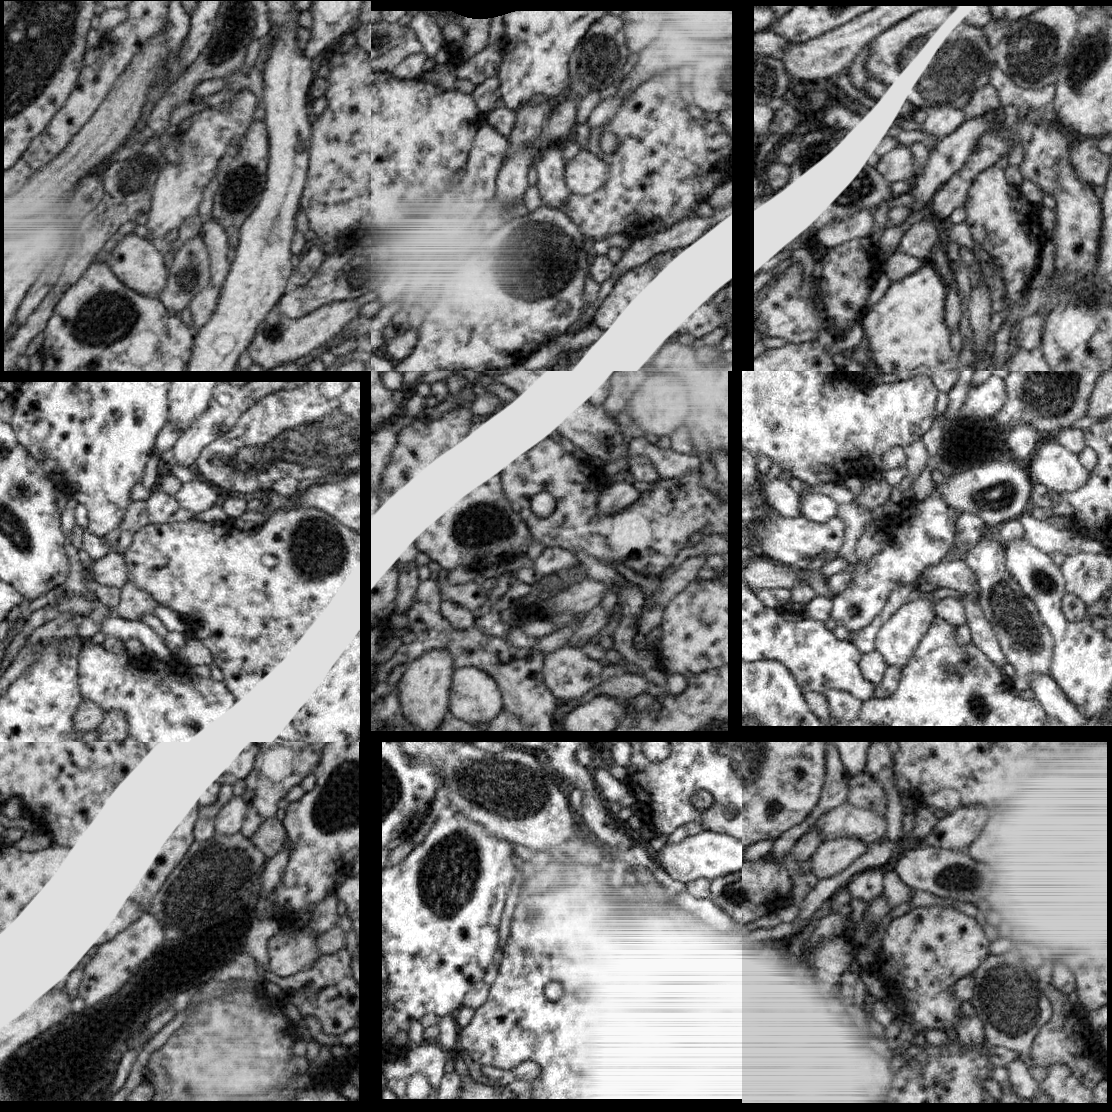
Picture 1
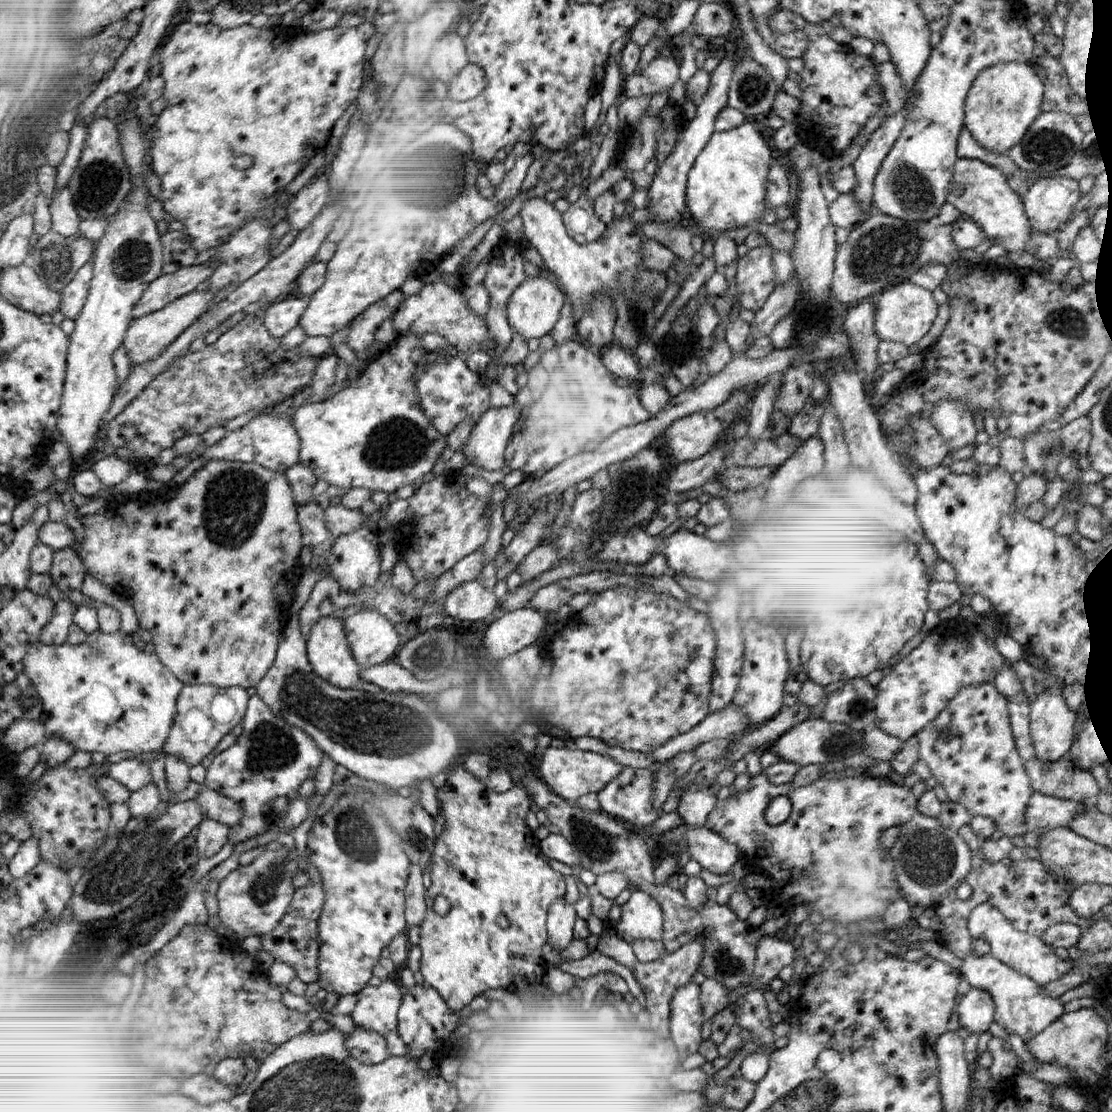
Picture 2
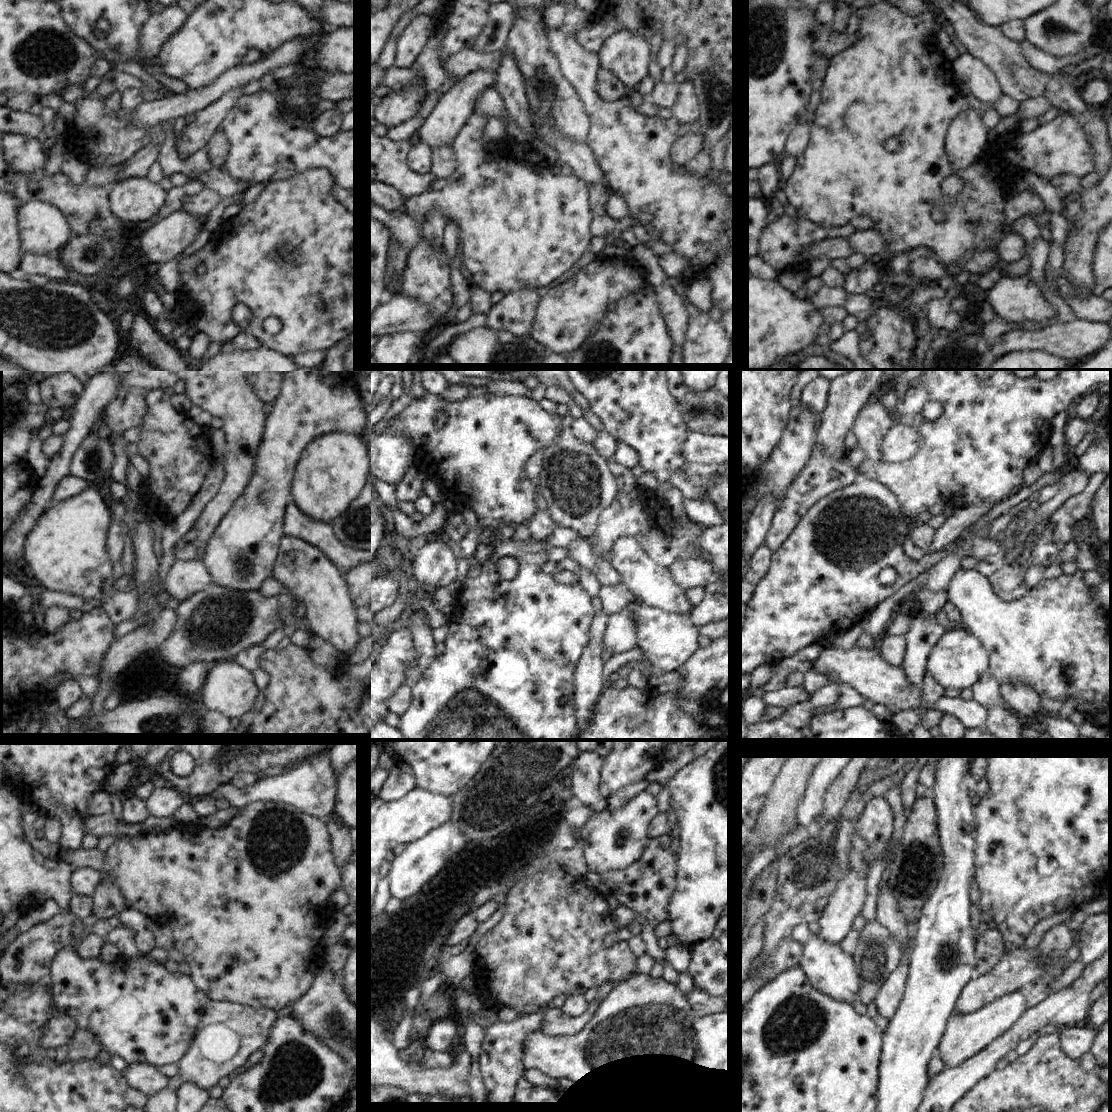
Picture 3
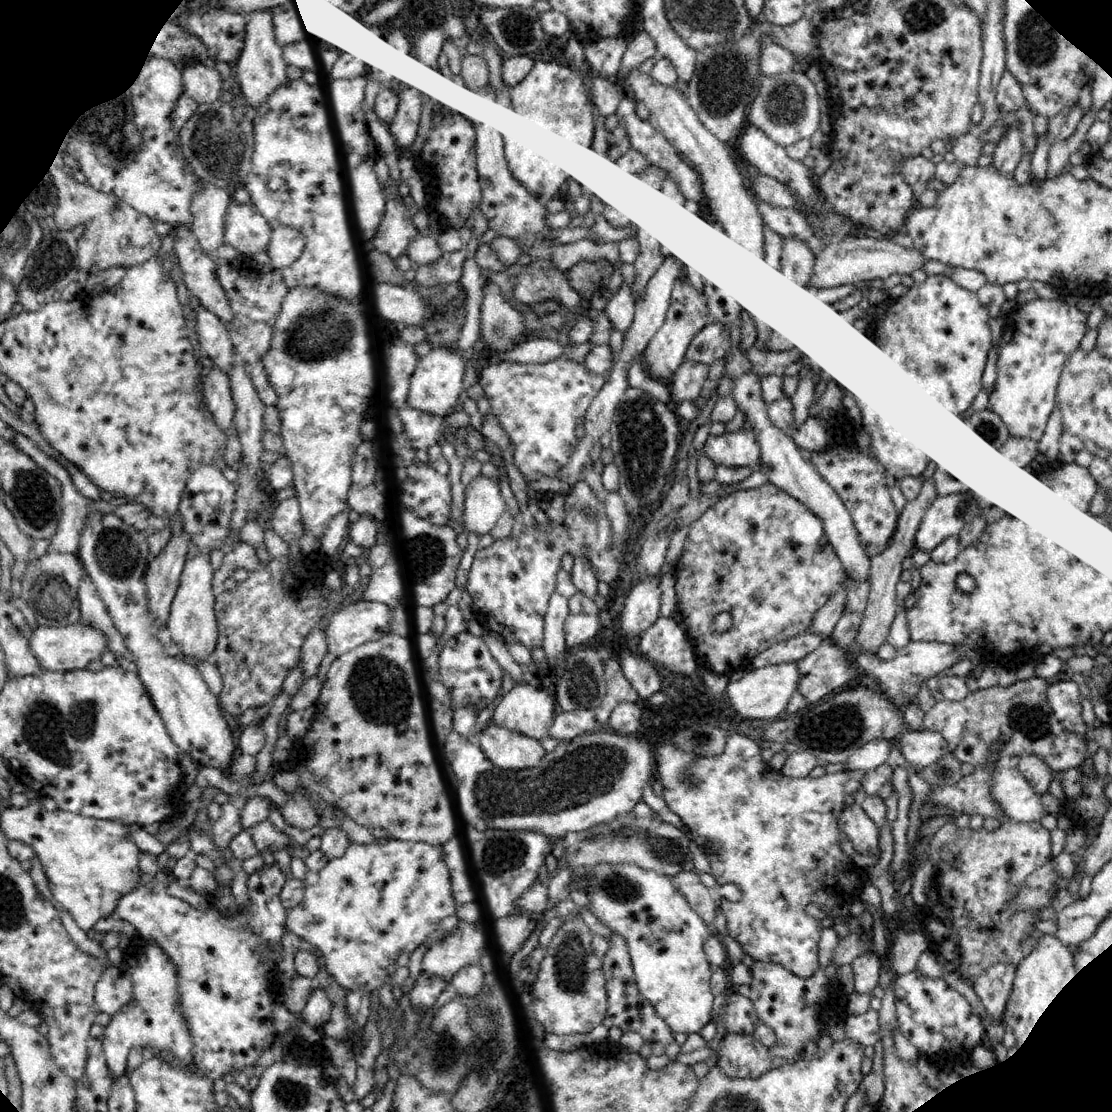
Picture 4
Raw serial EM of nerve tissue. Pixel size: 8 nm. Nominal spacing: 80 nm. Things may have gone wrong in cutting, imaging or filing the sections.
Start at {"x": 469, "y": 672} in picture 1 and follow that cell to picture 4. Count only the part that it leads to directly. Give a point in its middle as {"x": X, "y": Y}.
{"x": 527, "y": 709}

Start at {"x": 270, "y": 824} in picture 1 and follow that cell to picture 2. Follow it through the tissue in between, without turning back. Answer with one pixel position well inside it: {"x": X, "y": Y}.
{"x": 226, "y": 811}

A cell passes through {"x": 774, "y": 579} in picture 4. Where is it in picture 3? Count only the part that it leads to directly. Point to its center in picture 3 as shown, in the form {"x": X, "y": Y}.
{"x": 296, "y": 253}

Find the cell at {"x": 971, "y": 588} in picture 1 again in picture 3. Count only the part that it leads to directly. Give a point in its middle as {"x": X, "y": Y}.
{"x": 468, "y": 61}

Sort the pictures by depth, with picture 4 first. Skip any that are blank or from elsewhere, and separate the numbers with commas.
4, 2, 3, 1

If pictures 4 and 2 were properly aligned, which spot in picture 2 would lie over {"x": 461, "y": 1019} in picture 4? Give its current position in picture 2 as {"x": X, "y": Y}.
{"x": 112, "y": 837}

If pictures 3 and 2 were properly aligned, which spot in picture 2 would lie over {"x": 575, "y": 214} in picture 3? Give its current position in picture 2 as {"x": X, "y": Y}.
{"x": 910, "y": 587}

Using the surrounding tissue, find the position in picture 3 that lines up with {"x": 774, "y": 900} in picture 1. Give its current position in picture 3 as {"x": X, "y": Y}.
{"x": 1105, "y": 30}

